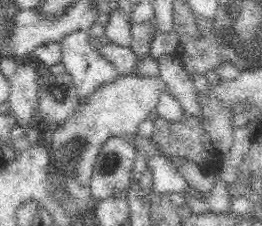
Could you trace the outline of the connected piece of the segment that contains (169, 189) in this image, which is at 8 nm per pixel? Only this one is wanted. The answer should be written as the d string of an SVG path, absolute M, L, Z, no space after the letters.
M150 157L147 168L152 172L152 193L156 195L179 194L183 197L194 196L196 200L206 200L206 194L194 190L177 170L174 170L171 162L164 157Z

